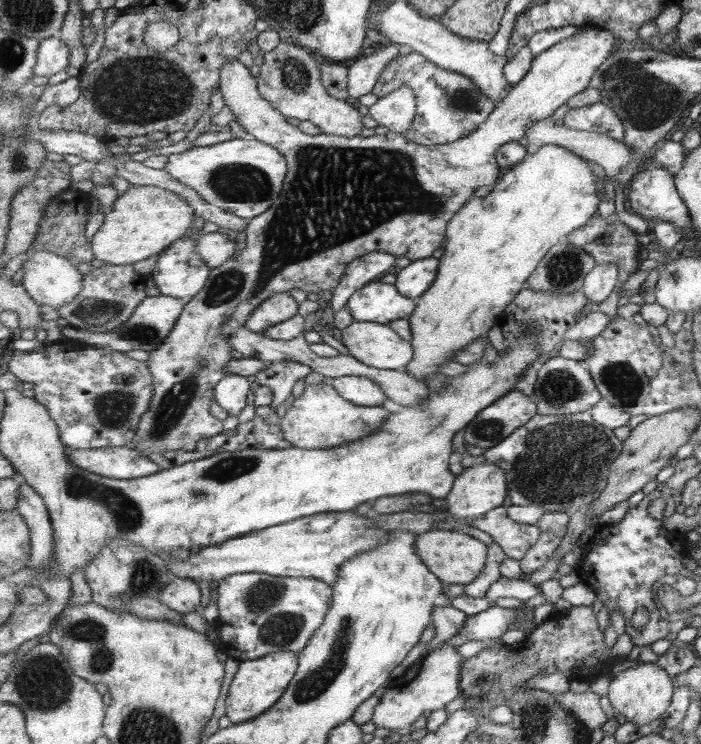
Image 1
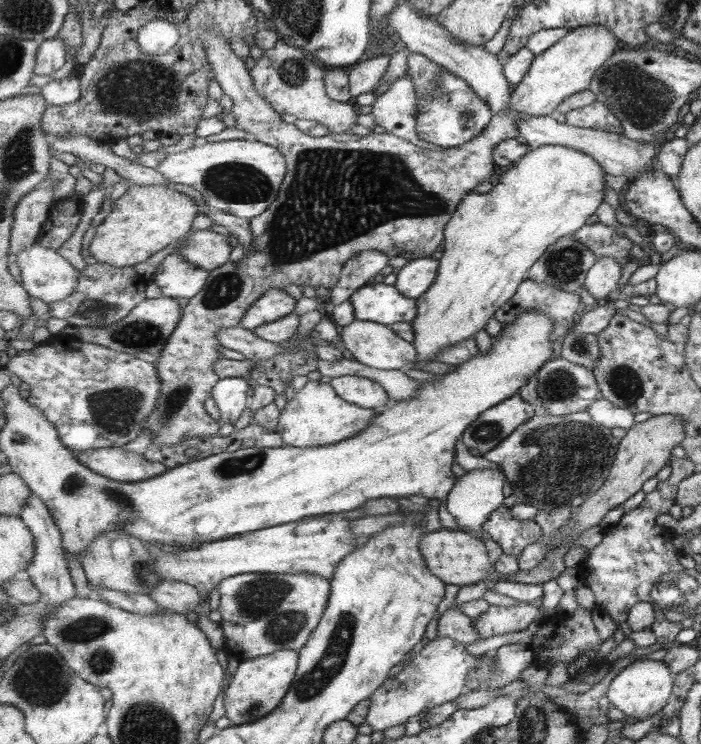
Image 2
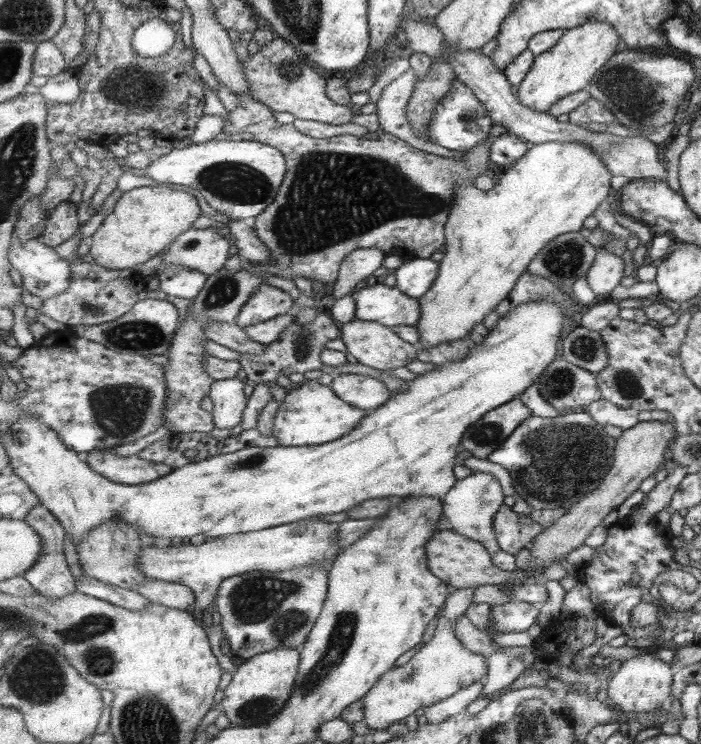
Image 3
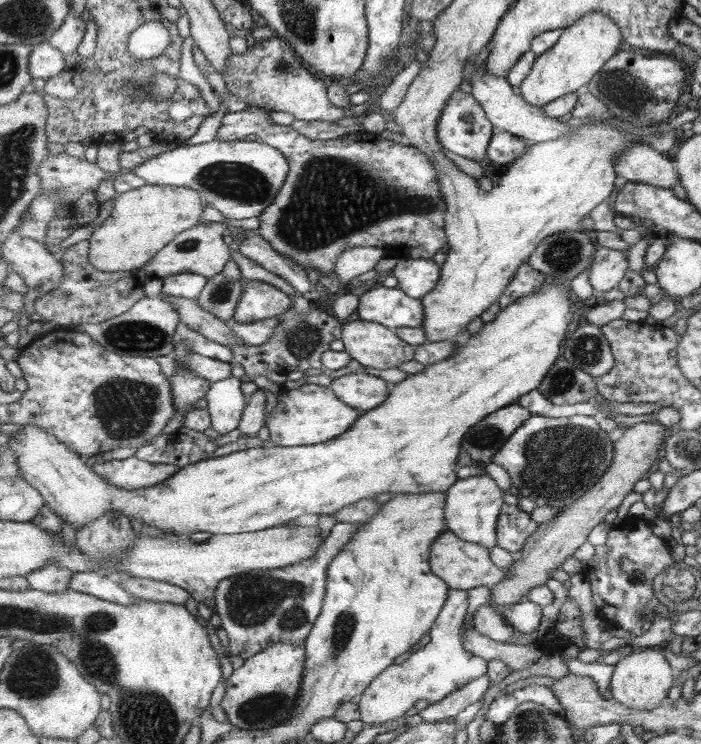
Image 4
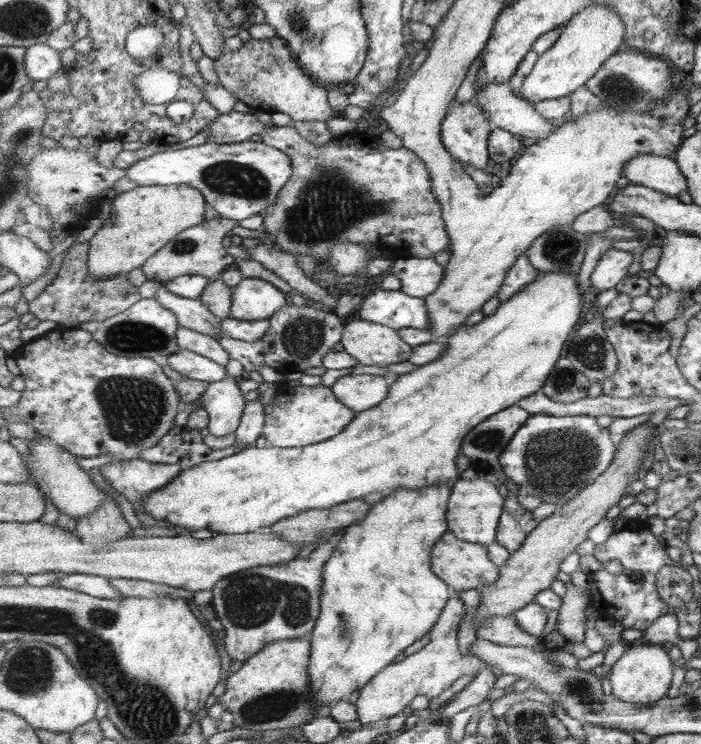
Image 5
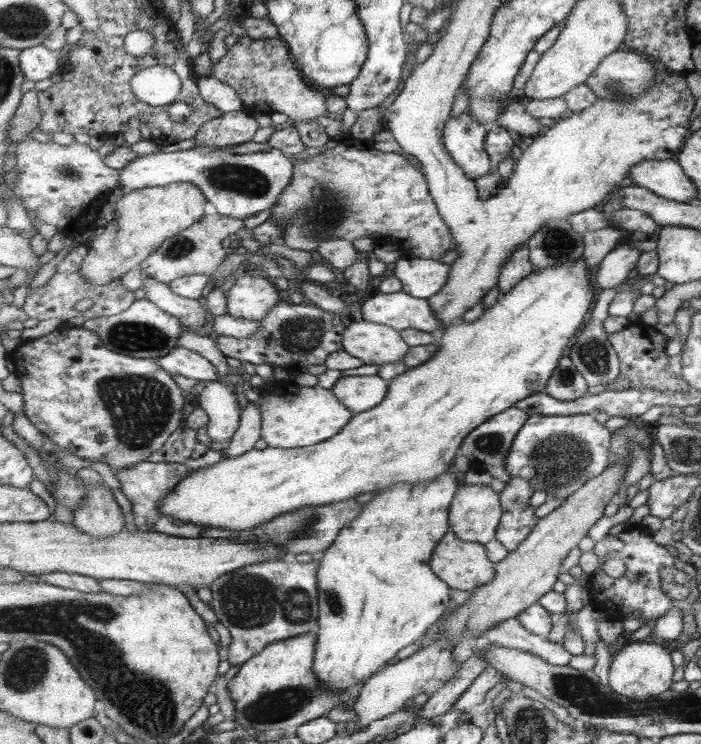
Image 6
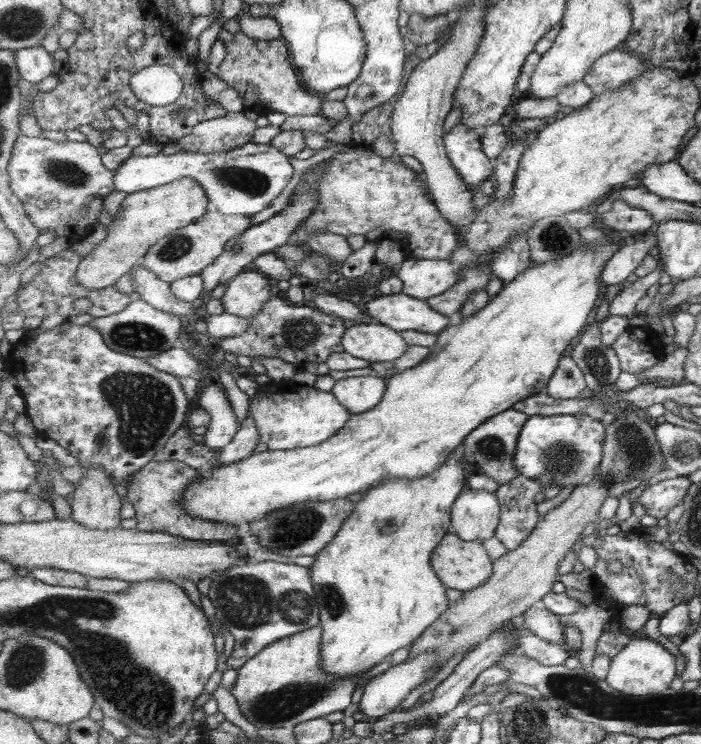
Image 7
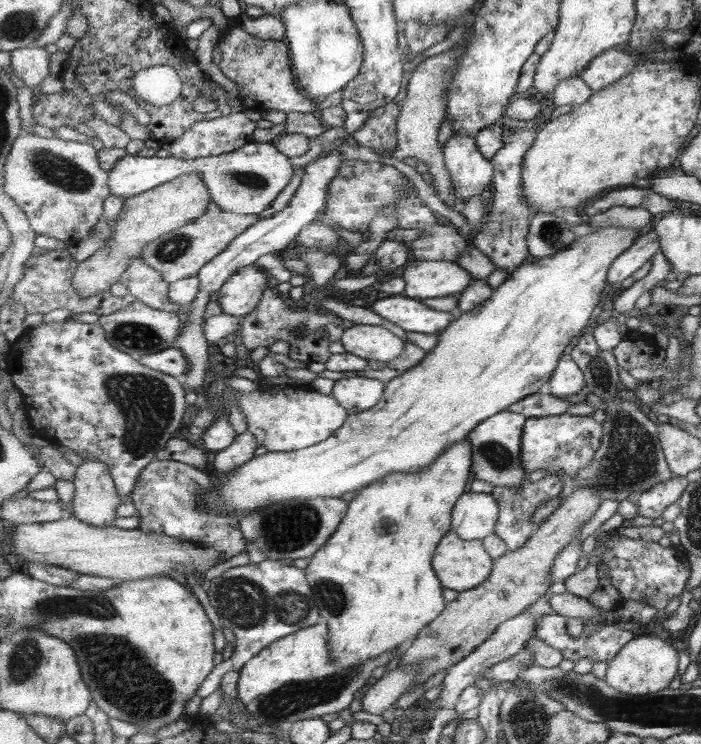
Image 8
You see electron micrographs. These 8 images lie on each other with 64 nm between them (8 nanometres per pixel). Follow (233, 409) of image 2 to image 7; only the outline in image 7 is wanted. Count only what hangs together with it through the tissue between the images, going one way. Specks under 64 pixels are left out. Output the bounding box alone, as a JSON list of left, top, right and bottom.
[195,382,240,452]

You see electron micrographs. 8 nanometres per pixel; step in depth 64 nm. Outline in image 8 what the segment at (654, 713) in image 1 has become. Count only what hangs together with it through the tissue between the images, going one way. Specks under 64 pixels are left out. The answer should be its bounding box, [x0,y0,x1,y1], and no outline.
[604,633,679,696]

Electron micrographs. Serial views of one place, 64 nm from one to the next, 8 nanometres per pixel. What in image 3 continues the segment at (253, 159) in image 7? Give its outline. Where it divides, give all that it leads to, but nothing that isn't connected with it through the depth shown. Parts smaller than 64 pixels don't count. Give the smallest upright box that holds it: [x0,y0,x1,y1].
[145,138,287,222]

